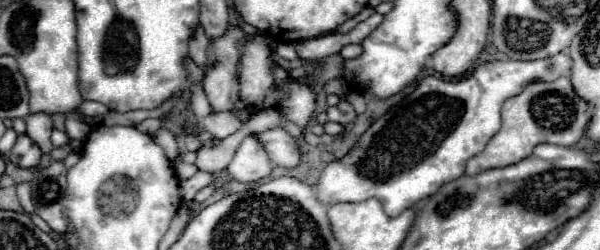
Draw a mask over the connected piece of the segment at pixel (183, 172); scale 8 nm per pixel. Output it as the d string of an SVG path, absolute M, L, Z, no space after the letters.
M179 156L173 164L175 164L175 170L177 170L179 180L187 180L187 178L191 178L191 176L197 172L197 168L195 168L193 164L185 164L185 162L181 160L181 156Z

